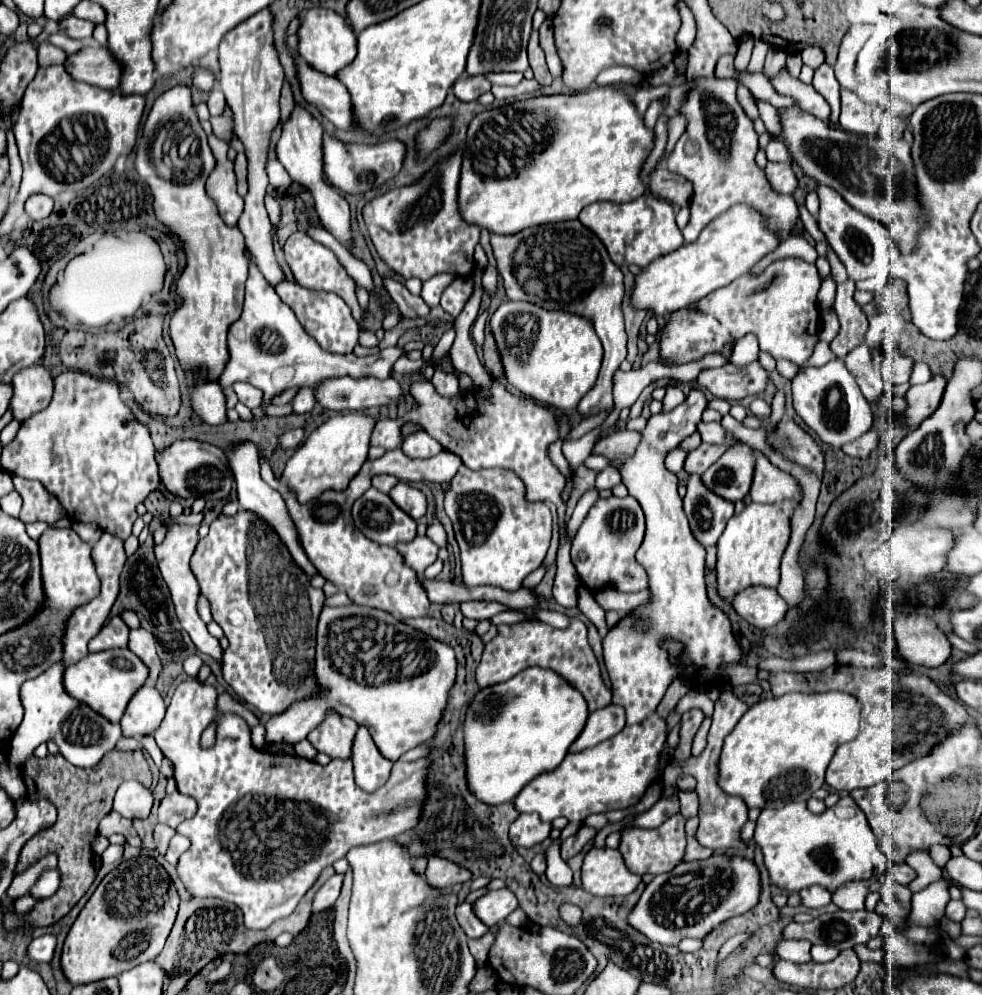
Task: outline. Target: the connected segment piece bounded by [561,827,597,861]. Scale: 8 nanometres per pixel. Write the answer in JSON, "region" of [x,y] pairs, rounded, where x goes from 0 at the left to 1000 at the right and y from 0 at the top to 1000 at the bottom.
{"region":[[[592,831],[586,839],[577,841],[577,843],[571,847],[571,861],[577,865],[579,861],[588,859],[588,857],[596,851],[596,847],[598,847],[606,837],[608,837],[608,835],[602,833],[602,831]]]}

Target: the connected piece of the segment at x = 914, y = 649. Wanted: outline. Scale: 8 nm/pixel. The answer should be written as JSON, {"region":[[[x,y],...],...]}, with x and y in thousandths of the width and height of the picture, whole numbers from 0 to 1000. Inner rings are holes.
{"region":[[[913,618],[909,624],[909,636],[915,658],[928,668],[956,670],[968,656],[964,640],[944,620]]]}

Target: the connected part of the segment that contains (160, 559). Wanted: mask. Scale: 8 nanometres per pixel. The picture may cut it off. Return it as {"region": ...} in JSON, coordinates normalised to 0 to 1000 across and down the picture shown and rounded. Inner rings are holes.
{"region":[[[176,528],[172,530],[170,534],[170,540],[164,548],[158,550],[158,560],[160,560],[160,566],[162,566],[162,572],[164,572],[164,578],[168,582],[168,586],[172,588],[172,594],[174,594],[174,602],[178,606],[178,614],[180,614],[180,620],[186,628],[186,632],[192,636],[195,644],[199,646],[199,650],[205,654],[205,656],[211,656],[215,658],[219,664],[227,664],[227,652],[223,648],[223,642],[217,640],[213,634],[211,634],[211,628],[203,622],[201,618],[201,600],[203,600],[203,588],[201,588],[201,582],[199,578],[195,576],[192,572],[192,562],[197,558],[197,552],[201,548],[201,528]]]}

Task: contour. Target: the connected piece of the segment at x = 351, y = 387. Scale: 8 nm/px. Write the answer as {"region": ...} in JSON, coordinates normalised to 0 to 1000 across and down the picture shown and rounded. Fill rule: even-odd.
{"region":[[[345,379],[345,381],[329,383],[325,387],[323,395],[321,395],[321,401],[331,411],[339,411],[339,413],[370,413],[370,411],[376,411],[376,409],[408,405],[410,397],[412,395],[410,395],[408,387],[400,379],[394,379],[390,383],[386,383],[386,381],[366,381],[366,383],[359,383],[357,379]]]}

